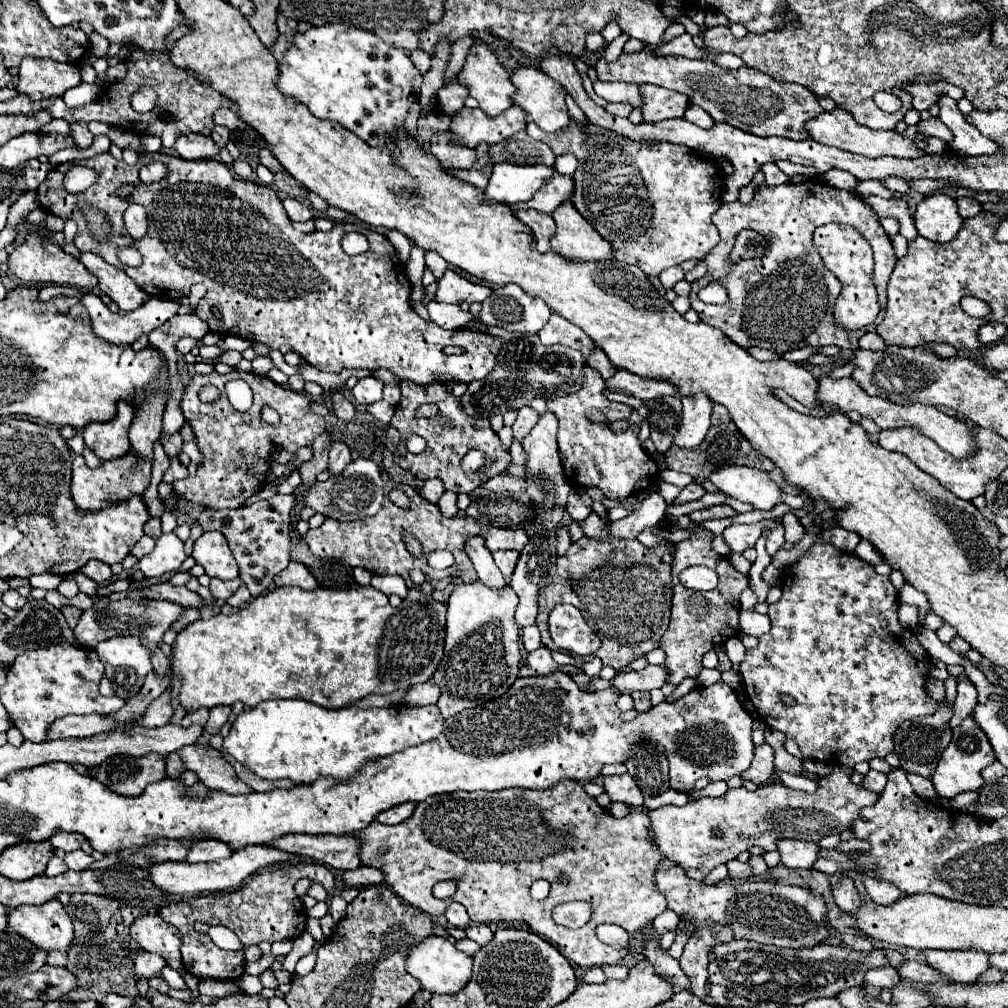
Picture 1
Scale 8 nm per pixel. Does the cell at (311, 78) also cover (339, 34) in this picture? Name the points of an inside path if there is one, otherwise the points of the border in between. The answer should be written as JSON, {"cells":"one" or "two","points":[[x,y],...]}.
{"cells":"one","points":[[318,67],[337,43]]}

